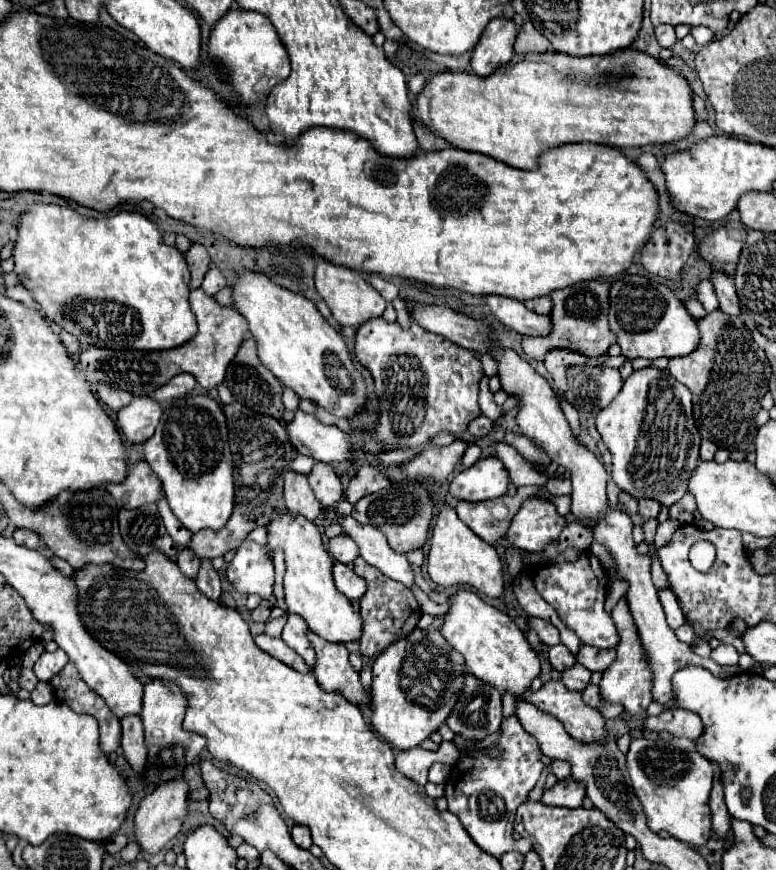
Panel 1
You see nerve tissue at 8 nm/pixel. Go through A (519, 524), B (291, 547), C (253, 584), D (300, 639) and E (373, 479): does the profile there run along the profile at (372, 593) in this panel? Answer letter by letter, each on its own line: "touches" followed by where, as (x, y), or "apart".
A: apart
B: touches (362, 621)
C: apart
D: apart
E: apart

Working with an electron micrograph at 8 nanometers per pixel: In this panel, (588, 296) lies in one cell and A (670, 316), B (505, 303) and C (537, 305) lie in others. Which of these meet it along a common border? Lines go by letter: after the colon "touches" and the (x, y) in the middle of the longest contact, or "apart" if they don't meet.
A: touches (608, 313)
B: touches (542, 335)
C: touches (552, 304)

